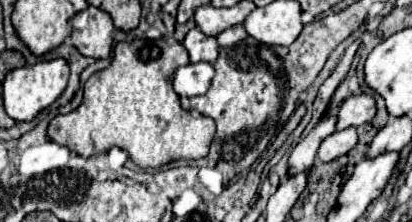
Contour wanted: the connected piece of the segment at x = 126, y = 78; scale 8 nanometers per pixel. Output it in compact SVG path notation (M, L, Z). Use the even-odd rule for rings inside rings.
M125 40L115 44L113 48L113 60L111 64L95 72L83 86L83 102L71 110L69 114L57 116L49 122L47 136L57 142L59 146L67 146L69 150L89 158L101 152L107 152L113 146L119 146L129 152L131 160L139 168L159 168L169 164L171 160L187 158L187 160L197 160L203 158L209 152L209 144L215 136L215 122L213 118L205 116L191 116L191 112L183 110L179 104L179 96L173 90L171 76L177 68L189 64L189 56L183 44L175 42L169 44L167 40Z

